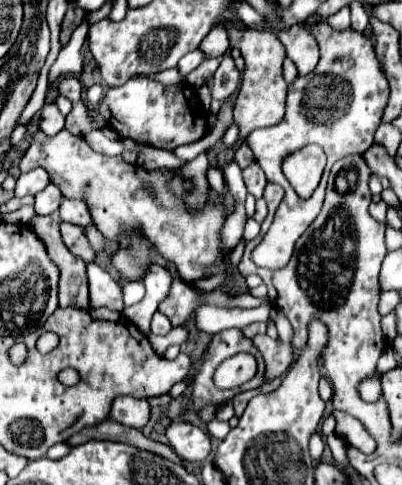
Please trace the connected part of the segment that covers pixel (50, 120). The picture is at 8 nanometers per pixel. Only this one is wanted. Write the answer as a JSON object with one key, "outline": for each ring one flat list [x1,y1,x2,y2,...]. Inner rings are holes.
{"outline":[[55,103,45,105,39,119,37,119,37,127,47,135,55,135,55,133,59,133,63,129,63,125,65,125,65,117,57,109,57,105]]}

